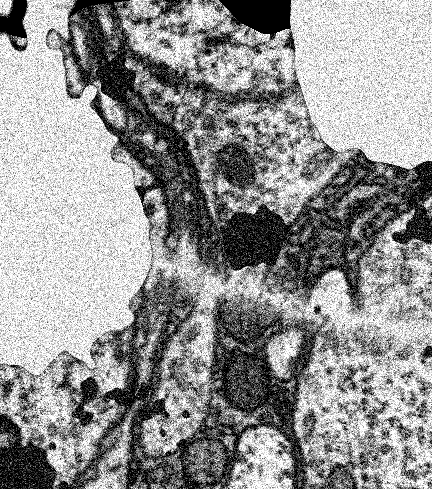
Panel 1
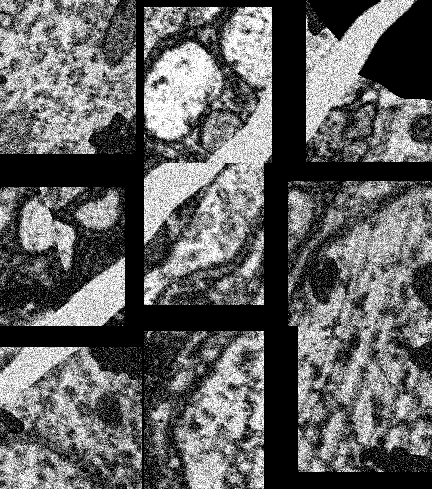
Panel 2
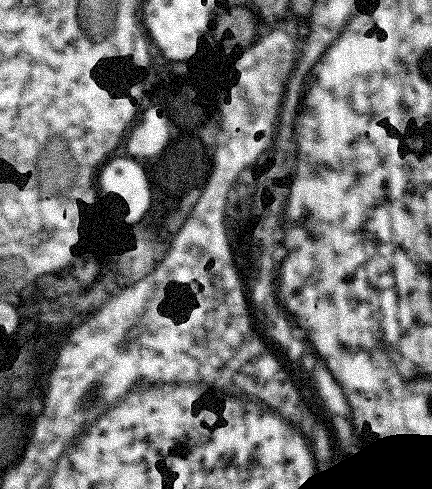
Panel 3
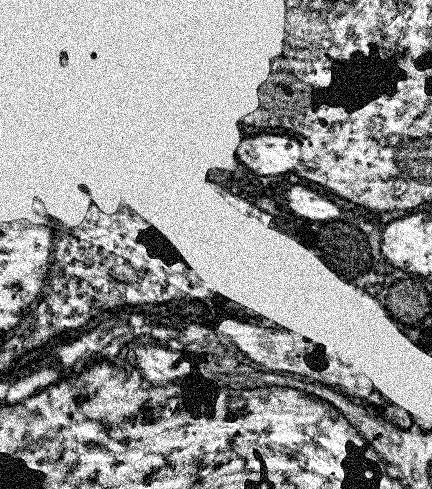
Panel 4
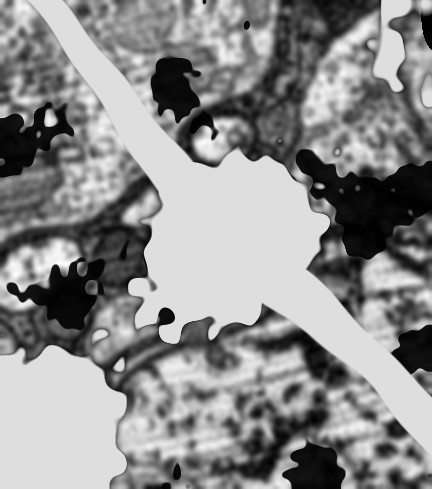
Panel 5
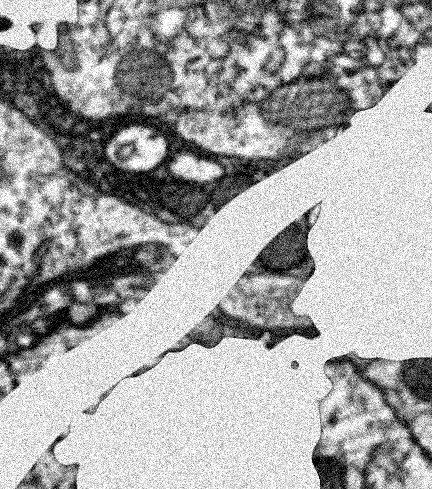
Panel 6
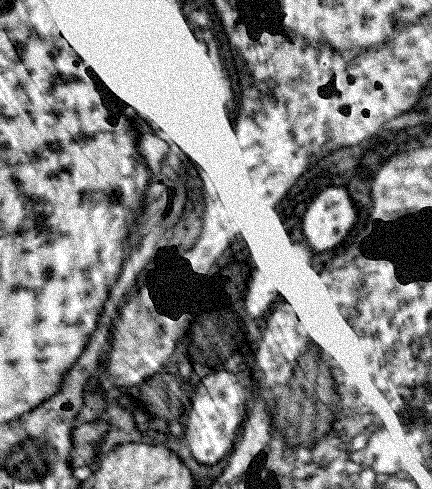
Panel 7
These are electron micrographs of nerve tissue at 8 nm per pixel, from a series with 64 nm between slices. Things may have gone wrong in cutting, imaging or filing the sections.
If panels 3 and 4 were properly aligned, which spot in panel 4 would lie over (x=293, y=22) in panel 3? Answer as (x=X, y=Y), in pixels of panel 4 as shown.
(x=381, y=400)

